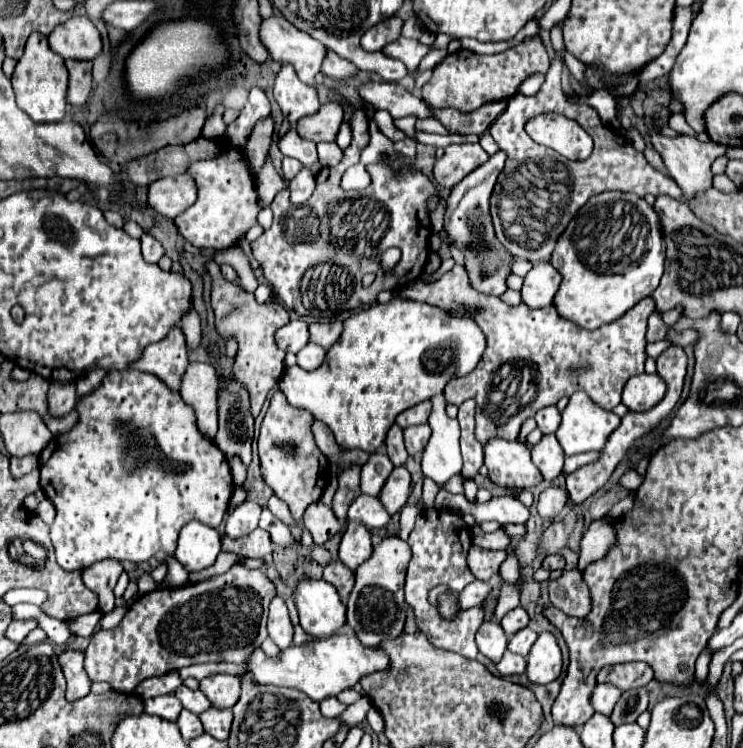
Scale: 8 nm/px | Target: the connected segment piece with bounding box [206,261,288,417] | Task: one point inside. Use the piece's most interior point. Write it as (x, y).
(259, 363)

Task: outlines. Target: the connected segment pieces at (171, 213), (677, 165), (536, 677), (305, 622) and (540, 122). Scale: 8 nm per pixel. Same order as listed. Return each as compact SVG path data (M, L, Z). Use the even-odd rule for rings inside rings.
M188 173L158 179L148 187L148 205L166 219L176 219L176 215L184 213L194 201L196 187Z
M650 127L650 133L652 133L652 145L654 145L654 149L662 155L662 161L664 161L668 173L674 177L674 181L678 183L678 187L682 189L682 193L684 193L686 199L694 199L698 193L706 193L712 187L712 177L714 175L710 171L710 165L714 163L716 157L720 157L726 151L724 145L714 143L714 141L700 143L698 139L688 137L688 135L670 139L670 137L660 135L658 127Z
M542 631L528 653L526 677L534 685L546 685L554 681L562 671L562 655L556 643L556 637L548 631Z
M304 577L298 581L296 607L302 629L318 639L334 635L346 623L346 607L324 579Z
M542 113L526 123L526 131L532 141L558 151L566 159L588 159L592 153L590 135L580 129L574 119L560 113Z

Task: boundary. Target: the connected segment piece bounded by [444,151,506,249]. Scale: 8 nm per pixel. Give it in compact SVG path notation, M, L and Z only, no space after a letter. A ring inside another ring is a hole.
M498 151L484 165L480 165L470 175L466 175L452 189L450 197L446 199L448 211L446 211L446 217L444 217L444 229L448 231L448 239L452 243L456 243L460 249L462 247L474 247L474 243L490 243L490 245L496 243L492 221L490 221L488 199L492 195L492 187L494 187L494 183L498 179L500 171L504 169L504 161L506 161L506 153L504 151Z

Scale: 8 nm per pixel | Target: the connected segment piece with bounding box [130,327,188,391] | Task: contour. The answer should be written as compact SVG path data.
M172 327L166 339L158 343L150 343L142 357L136 363L130 363L132 369L154 373L160 377L172 391L180 389L180 379L188 367L188 355L186 355L186 339L180 327Z

